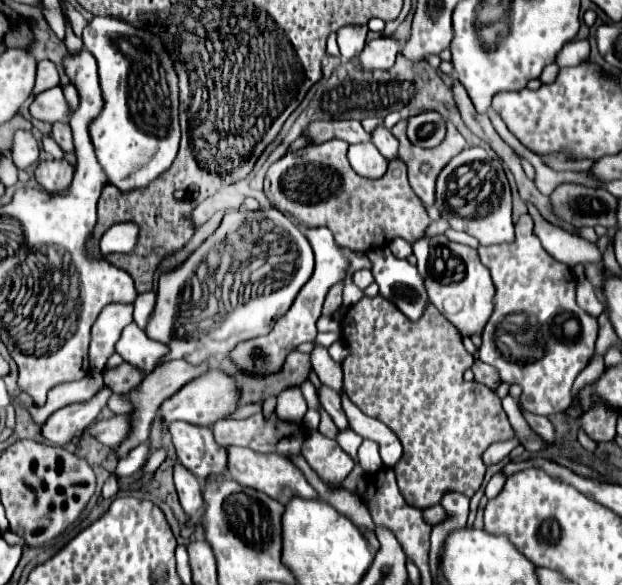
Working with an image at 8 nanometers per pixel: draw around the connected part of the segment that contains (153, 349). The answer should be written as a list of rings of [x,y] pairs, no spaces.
[[[135,322],[123,328],[121,338],[115,344],[115,350],[123,356],[125,362],[135,364],[143,374],[151,374],[157,366],[157,360],[169,352],[165,344],[147,338]]]

